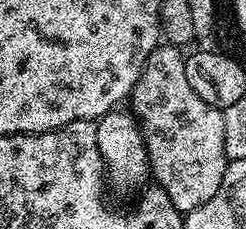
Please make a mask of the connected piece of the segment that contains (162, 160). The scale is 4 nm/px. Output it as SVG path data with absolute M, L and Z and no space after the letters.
M158 45L149 55L145 68L141 70L139 81L134 85L131 94L131 110L148 130L145 131L145 148L149 158L149 173L152 182L163 189L171 199L171 205L179 212L199 209L223 185L223 173L227 166L224 153L224 113L220 107L212 107L187 81L185 55L182 48Z

